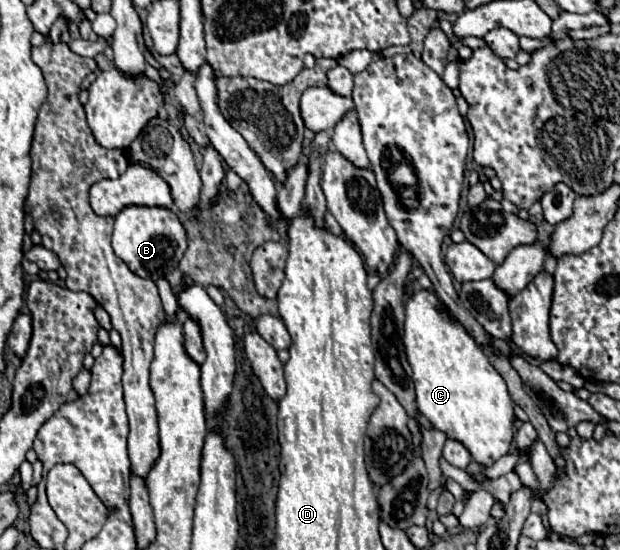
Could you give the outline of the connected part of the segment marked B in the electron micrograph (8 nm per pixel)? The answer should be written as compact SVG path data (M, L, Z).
M125 207L117 217L115 217L115 229L113 229L113 251L119 259L127 263L127 267L143 277L143 279L169 279L171 283L175 277L179 279L177 269L181 257L173 257L175 249L181 247L181 257L187 249L187 237L185 229L179 221L179 217L163 207Z

